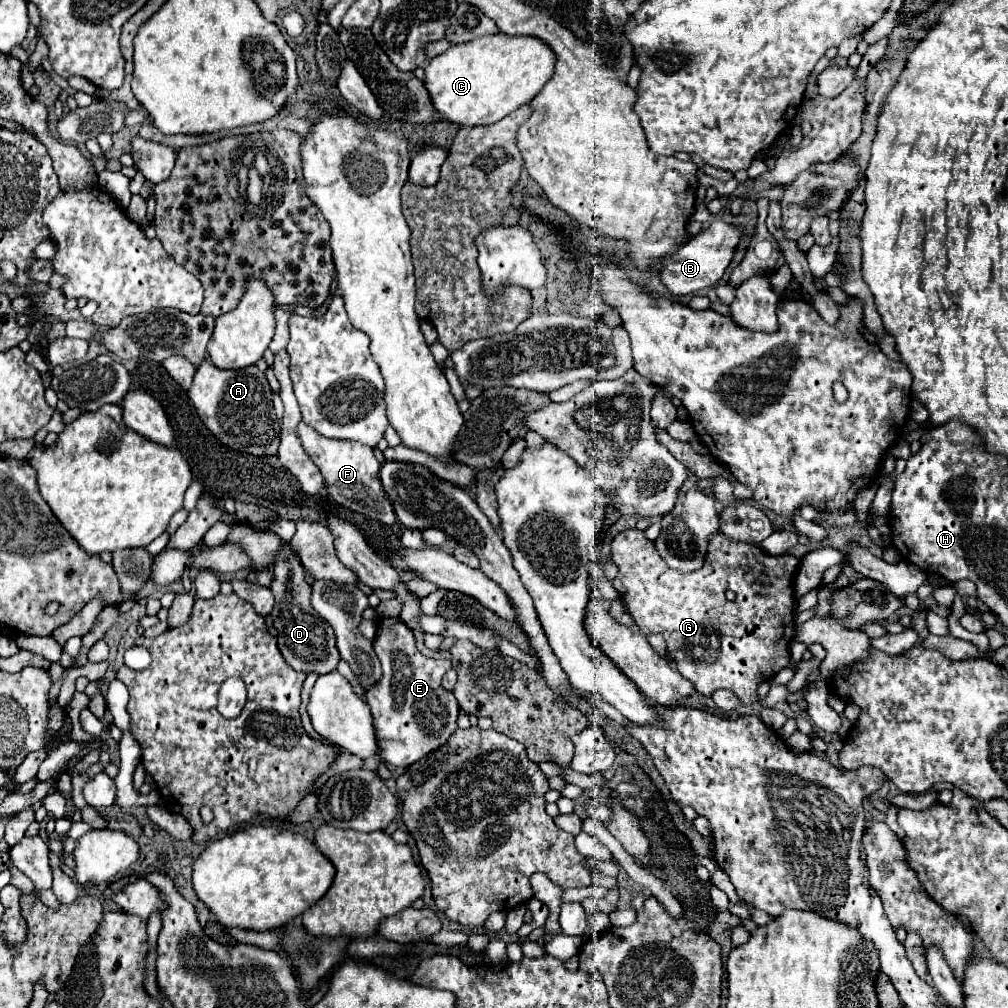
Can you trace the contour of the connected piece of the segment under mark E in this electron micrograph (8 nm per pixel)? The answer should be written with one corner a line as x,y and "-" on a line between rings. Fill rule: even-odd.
381,618
373,648
383,666
383,680
367,692
367,704
375,718
381,738
379,756
395,768
407,768
427,752
439,748
457,730
459,704
453,692
441,686
443,676
451,670
451,660
423,656
415,646
415,636
401,618

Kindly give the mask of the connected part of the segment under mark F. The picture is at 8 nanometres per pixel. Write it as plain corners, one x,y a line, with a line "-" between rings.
299,422
297,438
299,438
301,446
305,448
305,452
311,456
311,460
321,470
321,474
325,478
325,490
327,490
327,494
331,494
331,498
337,504
341,504
341,506
345,506
353,512
361,512
361,514
365,514
369,518
375,518
375,520
379,520
383,524
389,524
389,526
397,522
393,506
391,506
387,494
383,492
381,480
379,480
381,464
373,456
371,448
367,448
359,442
325,438
325,436
317,434
305,422

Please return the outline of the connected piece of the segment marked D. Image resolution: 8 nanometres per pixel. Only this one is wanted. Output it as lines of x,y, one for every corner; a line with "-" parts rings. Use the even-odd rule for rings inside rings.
287,546
283,554
285,558
275,560
275,566
273,566
275,576
271,582
271,590
275,594
275,610
271,612
271,616
273,616
273,626
279,632
277,634
279,650
293,670
317,672
317,674
333,672
339,662
335,632
331,624
325,622
311,606
311,584
305,578
305,568
299,562
295,550

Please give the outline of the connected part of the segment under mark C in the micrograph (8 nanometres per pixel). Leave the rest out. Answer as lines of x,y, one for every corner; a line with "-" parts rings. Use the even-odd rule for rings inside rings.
489,34
427,60
425,86
435,110
461,126
485,126
499,122
513,110
531,102
555,74
555,52
535,36

